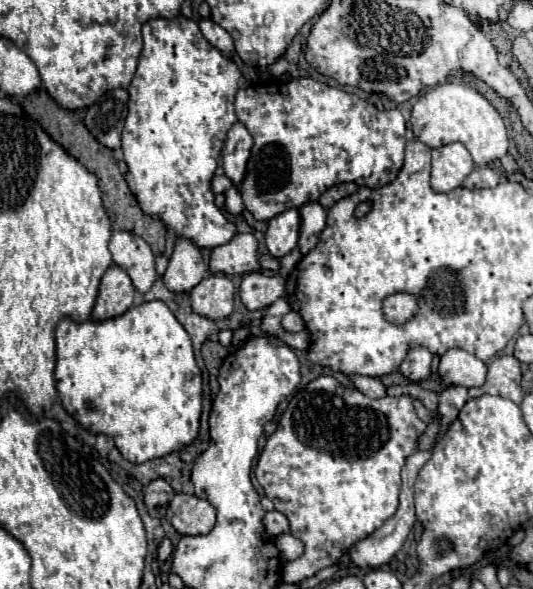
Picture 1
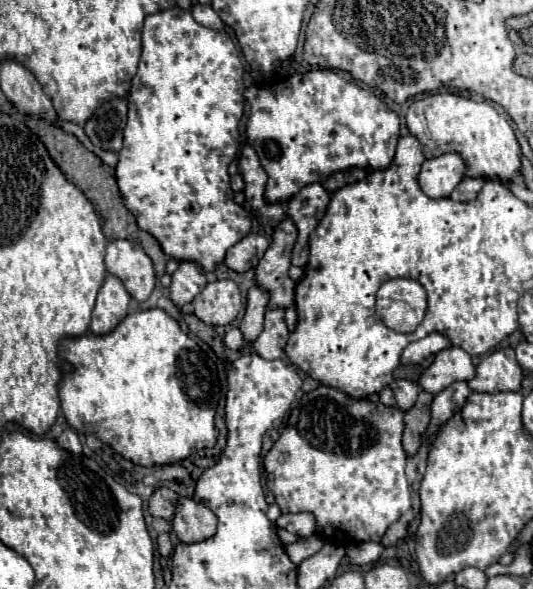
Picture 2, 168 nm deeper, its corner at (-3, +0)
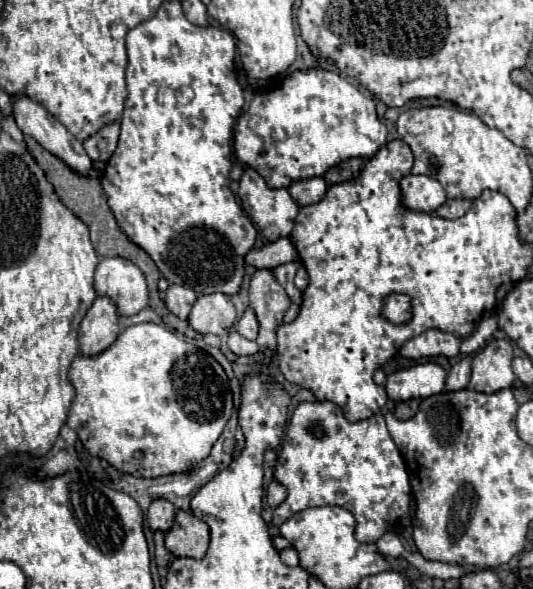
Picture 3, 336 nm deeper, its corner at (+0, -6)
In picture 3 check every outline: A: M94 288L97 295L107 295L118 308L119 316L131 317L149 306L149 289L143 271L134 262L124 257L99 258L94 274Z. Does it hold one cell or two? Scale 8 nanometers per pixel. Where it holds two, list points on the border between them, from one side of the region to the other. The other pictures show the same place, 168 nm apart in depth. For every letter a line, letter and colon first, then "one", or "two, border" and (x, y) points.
A: one

